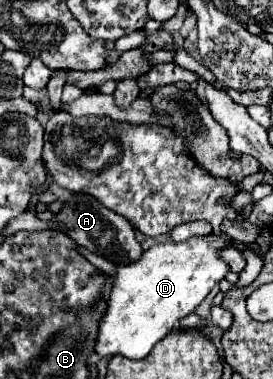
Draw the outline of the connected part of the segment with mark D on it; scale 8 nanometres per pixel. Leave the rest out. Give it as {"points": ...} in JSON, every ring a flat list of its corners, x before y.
{"points":[[196,235,190,237,188,241,182,243,166,243,166,245,154,245,148,251,142,253,142,257,130,265,124,267,116,267,116,264,104,259,100,255,90,252,82,246,76,249,94,266,110,273,112,277,112,293,108,297,108,307,106,307,106,315,100,323,100,335,98,335,98,343,96,343,96,353,100,357,114,357,114,355,124,355,128,359,144,359,152,347,164,339,172,329,178,327,180,319,186,317,188,313,192,313,202,301,204,297,212,291,212,287,216,283,220,283,224,279,224,275,230,271,228,263,220,257,220,251,226,247,232,247,234,239,228,235]]}

